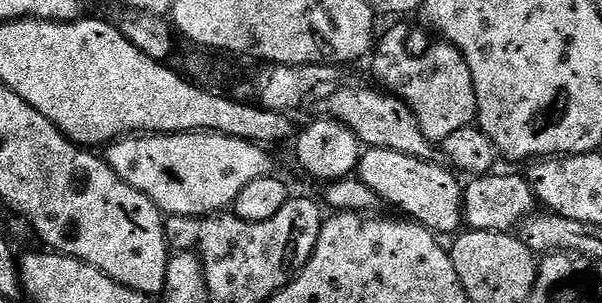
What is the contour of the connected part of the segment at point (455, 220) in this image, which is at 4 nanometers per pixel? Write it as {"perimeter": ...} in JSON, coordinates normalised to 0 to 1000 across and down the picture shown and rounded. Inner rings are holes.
{"perimeter":[[[608,492],[595,528],[591,581],[625,640],[630,667],[663,690],[683,729],[713,756],[723,776],[754,776],[769,752],[767,627],[769,601],[739,541],[699,531],[684,512],[664,512],[664,498]]]}

